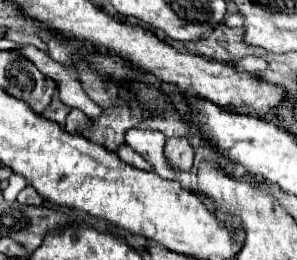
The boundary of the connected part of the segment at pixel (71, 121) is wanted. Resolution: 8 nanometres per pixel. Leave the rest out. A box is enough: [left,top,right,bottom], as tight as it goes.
[64,109,92,133]

